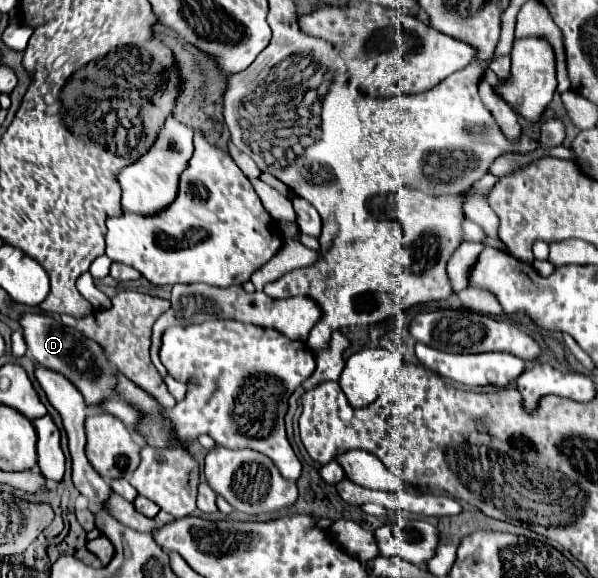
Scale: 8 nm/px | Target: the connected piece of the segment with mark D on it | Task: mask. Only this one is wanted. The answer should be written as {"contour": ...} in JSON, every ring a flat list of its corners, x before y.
{"contour":[[20,314,18,318,20,326,22,326,22,334,28,346,28,356,32,356,36,362,40,362,42,366,56,370,60,374,64,374,70,382,74,382,74,386,82,392,84,400,88,406,98,404,100,400,108,398,108,396,116,396,114,386,116,386,116,378,114,378,114,368,112,364,106,360,102,348,82,336,78,330,64,326,58,318,54,318,52,314]]}

